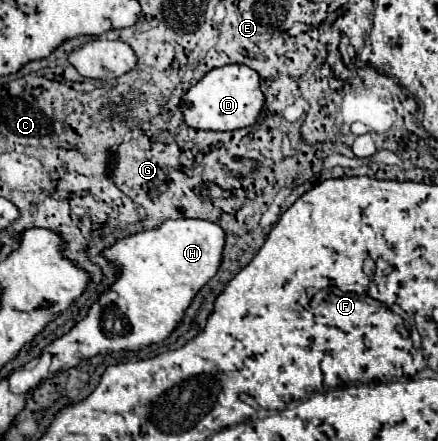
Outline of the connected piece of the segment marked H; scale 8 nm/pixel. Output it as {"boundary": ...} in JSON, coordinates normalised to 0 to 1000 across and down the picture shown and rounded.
{"boundary":[[[379,499],[365,517],[315,526],[237,567],[237,580],[274,608],[274,630],[228,671],[228,689],[215,689],[192,726],[100,794],[119,803],[114,853],[219,803],[324,794],[379,771],[416,730],[438,676],[498,617],[511,553],[516,526],[493,503]]]}

